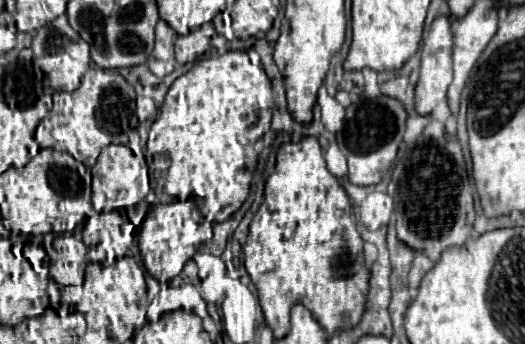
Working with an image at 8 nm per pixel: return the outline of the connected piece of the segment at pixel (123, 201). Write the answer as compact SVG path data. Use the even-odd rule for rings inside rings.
M109 144L101 150L97 164L90 168L92 175L92 194L93 208L97 212L111 212L111 210L119 210L119 208L127 208L127 206L135 206L143 200L141 194L141 182L139 182L139 174L141 174L141 166L139 160L135 158L135 154L131 152L129 146L117 146L117 144Z

